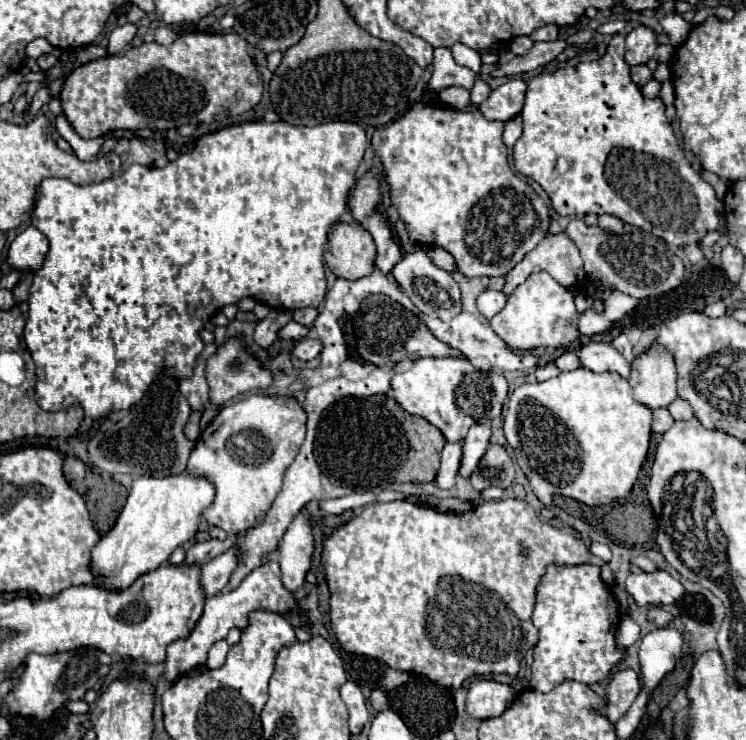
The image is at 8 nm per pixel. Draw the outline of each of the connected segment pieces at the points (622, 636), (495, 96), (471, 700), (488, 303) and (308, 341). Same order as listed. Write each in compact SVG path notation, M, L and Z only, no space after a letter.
M623 616L621 624L619 624L619 630L617 630L619 646L621 648L629 648L631 644L635 644L637 638L639 638L639 626L629 616Z
M511 78L505 84L501 84L499 88L495 88L491 92L491 96L483 104L475 106L473 110L479 110L487 120L507 122L521 112L523 100L525 100L525 90L527 90L525 80Z
M477 680L469 686L465 710L475 720L487 720L503 714L515 700L515 690L495 680Z
M485 290L483 294L479 294L477 298L477 308L479 312L489 320L493 318L507 302L507 296L503 292L497 292L497 290Z
M303 338L293 348L293 356L299 360L313 360L319 354L321 354L321 342L313 338Z

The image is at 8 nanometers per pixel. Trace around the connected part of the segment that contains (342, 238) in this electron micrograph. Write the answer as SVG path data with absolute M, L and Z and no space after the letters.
M337 222L327 242L325 262L337 278L357 280L373 270L375 244L371 234L357 222Z

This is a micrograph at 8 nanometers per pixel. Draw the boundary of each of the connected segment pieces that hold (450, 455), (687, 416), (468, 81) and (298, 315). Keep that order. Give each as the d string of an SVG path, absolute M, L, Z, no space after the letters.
M461 442L445 444L445 448L441 452L441 466L439 466L439 472L433 480L433 484L437 488L445 490L445 488L455 486L455 478L459 472L459 458L461 458Z
M677 398L671 406L669 412L675 420L691 420L693 418L693 410L689 406L689 402L683 402L683 398Z
M435 48L435 60L433 60L433 76L429 82L429 90L439 92L449 86L461 86L471 90L477 74L471 74L471 70L459 66L453 60L453 54L449 48Z
M311 306L293 312L293 320L295 320L295 322L301 322L301 324L305 324L305 326L311 326L317 316L319 316L319 310L317 310L317 308L311 308Z

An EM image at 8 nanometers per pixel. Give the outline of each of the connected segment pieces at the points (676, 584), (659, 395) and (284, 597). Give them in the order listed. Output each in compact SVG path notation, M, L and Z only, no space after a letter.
M641 570L631 572L625 582L625 590L635 598L639 606L675 604L685 594L685 586L671 574L661 570L655 574L647 574Z
M653 344L647 354L633 360L629 384L635 400L651 410L667 408L675 398L675 362L661 346Z
M267 560L265 564L255 568L249 576L245 576L245 580L235 590L231 590L227 594L215 594L205 600L203 616L195 624L193 632L185 640L175 640L169 644L167 660L165 660L165 680L169 684L173 684L185 672L189 672L197 666L203 666L207 662L207 650L217 640L223 640L233 626L237 626L239 630L243 630L247 626L247 616L251 610L261 608L261 610L271 610L271 612L283 614L295 606L297 606L297 602L295 602L293 594L289 590L285 590L285 586L281 584L279 564L275 560Z

